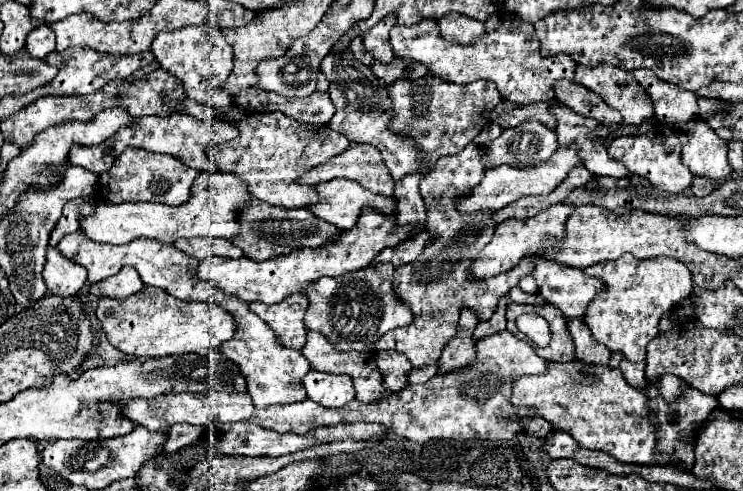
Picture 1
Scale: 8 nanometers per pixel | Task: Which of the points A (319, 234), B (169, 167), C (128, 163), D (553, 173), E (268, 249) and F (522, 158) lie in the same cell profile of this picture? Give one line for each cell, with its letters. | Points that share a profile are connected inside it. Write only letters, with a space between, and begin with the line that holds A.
A E
B C
D
F

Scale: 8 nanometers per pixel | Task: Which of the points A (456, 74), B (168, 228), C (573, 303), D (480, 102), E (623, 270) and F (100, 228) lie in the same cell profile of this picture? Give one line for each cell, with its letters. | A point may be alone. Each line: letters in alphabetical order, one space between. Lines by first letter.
A
B F
C
D
E

